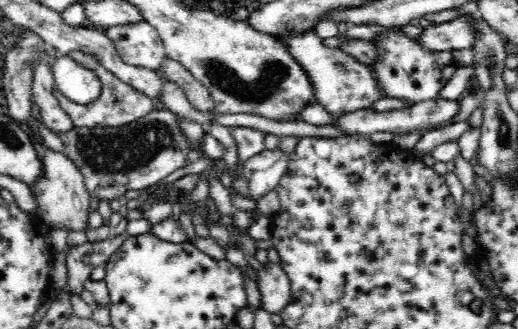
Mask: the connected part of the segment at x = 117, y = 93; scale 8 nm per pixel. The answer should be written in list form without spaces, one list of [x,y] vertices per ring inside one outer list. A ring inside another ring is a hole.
[[[70,51],[69,56],[75,60],[81,66],[93,70],[101,82],[101,87],[104,91],[104,95],[101,95],[91,101],[91,103],[75,103],[70,99],[67,99],[61,91],[56,87],[53,90],[54,96],[58,99],[59,106],[65,110],[65,113],[69,114],[69,118],[73,120],[73,125],[81,127],[117,127],[122,128],[125,123],[131,123],[147,115],[151,109],[155,106],[155,101],[151,97],[147,97],[144,93],[137,91],[131,84],[126,84],[121,81],[112,71],[109,71],[106,67],[102,66],[100,61],[93,55],[89,55],[82,51]]]

